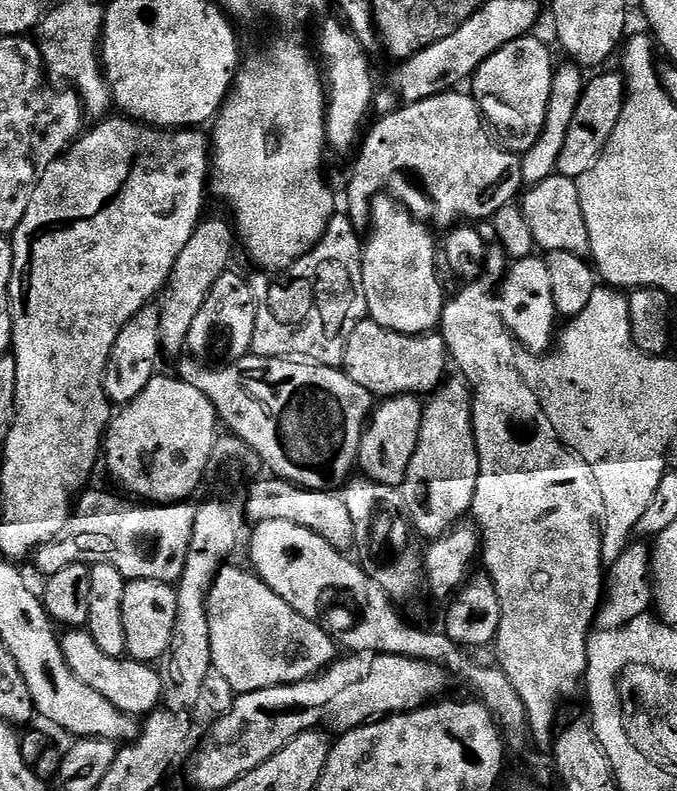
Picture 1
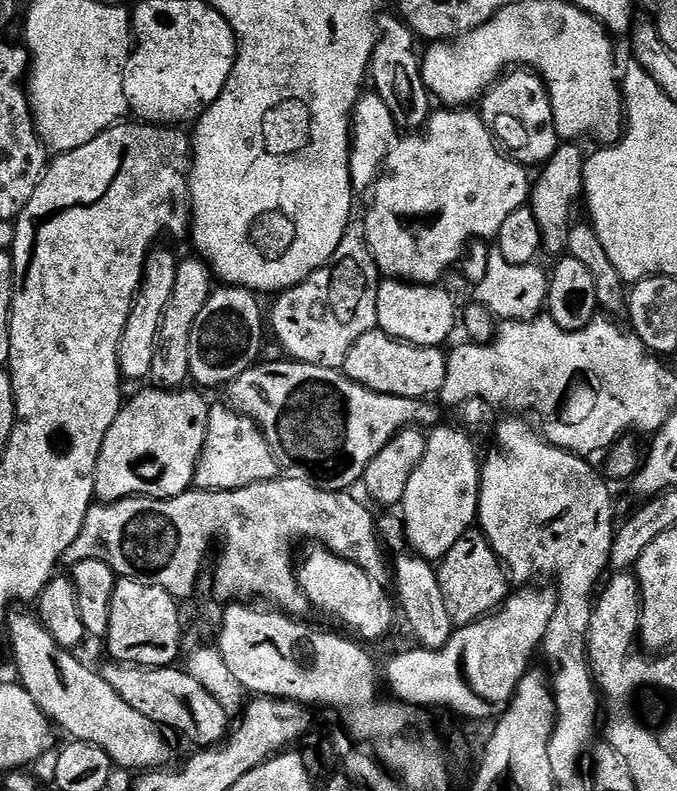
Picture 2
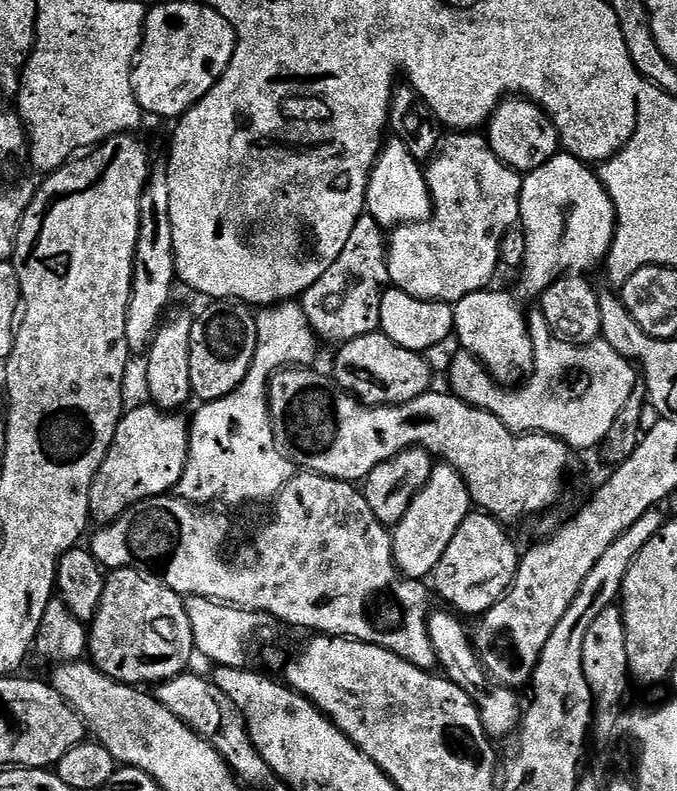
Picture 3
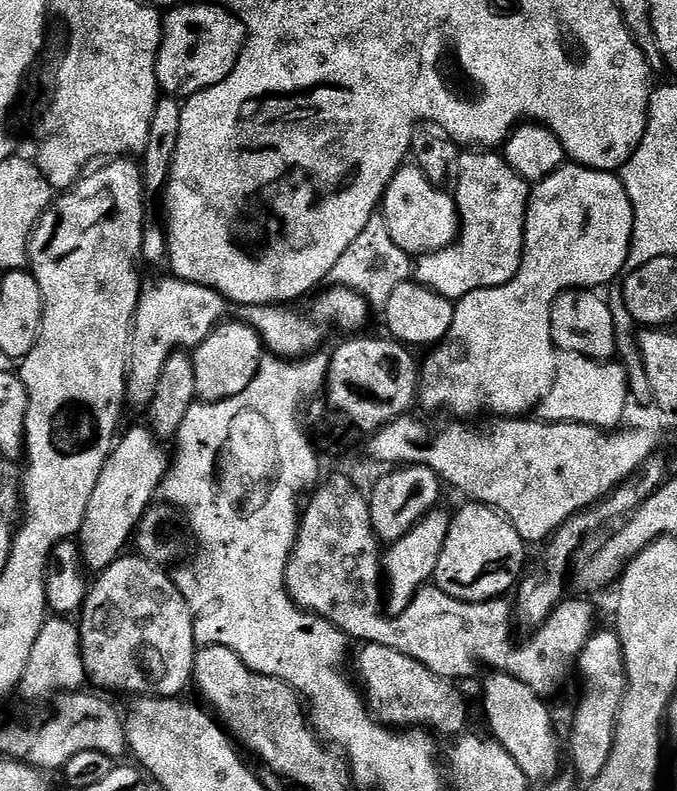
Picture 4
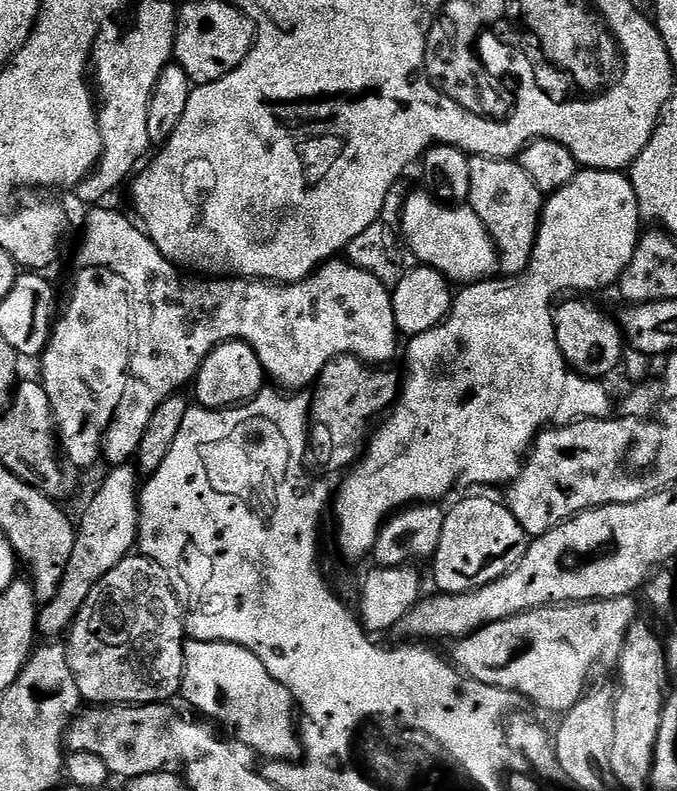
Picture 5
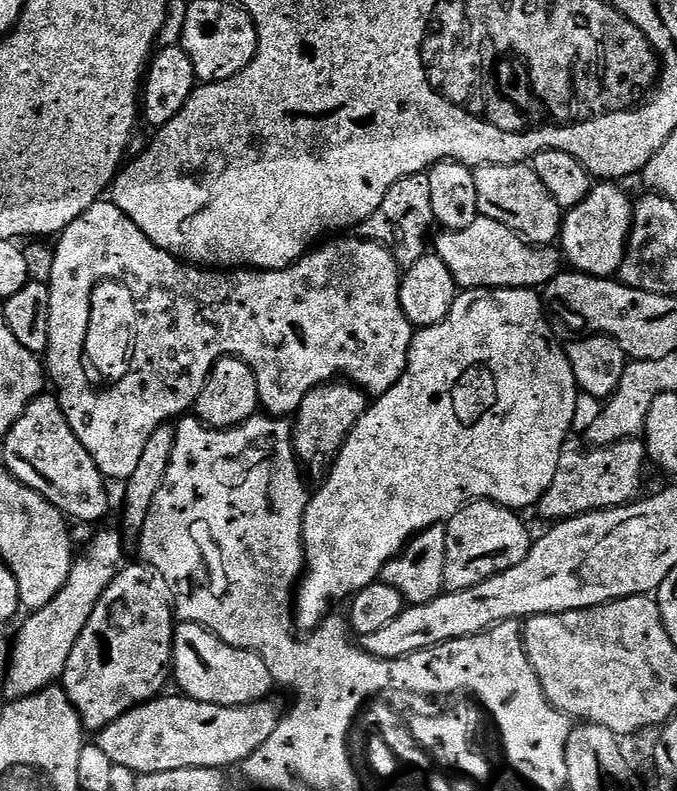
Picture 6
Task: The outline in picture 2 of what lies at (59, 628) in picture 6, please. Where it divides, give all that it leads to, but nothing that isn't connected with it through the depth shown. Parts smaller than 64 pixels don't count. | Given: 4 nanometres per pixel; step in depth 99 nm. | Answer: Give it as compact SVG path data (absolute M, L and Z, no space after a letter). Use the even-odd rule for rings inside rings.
M155 386L149 392L140 392L132 401L125 403L120 409L118 418L114 418L114 426L106 434L102 442L102 450L96 463L96 494L100 502L127 500L137 496L163 498L165 496L181 496L193 487L196 478L196 467L202 454L202 446L206 438L208 425L209 401L199 396L201 393L189 390L165 390Z

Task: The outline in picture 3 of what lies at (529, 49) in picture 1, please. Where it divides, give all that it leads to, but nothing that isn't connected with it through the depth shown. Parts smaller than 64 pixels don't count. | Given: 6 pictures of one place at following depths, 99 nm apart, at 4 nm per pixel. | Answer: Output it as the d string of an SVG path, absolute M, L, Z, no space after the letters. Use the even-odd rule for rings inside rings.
M505 98L496 107L496 113L486 125L488 144L503 164L509 164L521 174L538 170L561 151L560 135L554 122L539 104L527 98Z

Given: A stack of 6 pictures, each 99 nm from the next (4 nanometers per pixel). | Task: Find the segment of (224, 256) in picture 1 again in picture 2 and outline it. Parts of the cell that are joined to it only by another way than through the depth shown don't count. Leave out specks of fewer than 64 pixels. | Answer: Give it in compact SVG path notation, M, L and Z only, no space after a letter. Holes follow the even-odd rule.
M199 258L181 259L174 274L174 291L170 293L170 302L162 314L162 322L156 339L154 362L152 363L151 383L165 390L180 390L190 380L190 330L194 330L194 318L202 311L202 306L214 291L212 269Z

